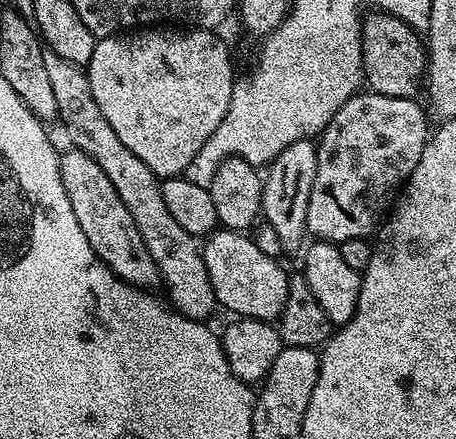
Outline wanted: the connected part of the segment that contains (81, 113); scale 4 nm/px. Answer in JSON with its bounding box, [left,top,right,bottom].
[44,50,216,321]

